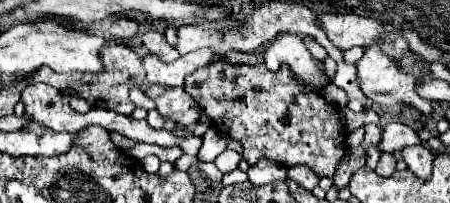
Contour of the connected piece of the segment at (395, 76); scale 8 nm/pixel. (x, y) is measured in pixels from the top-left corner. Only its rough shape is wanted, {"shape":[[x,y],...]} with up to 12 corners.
{"shape":[[378,48],[356,62],[360,90],[374,104],[412,104],[432,112],[404,74]]}

